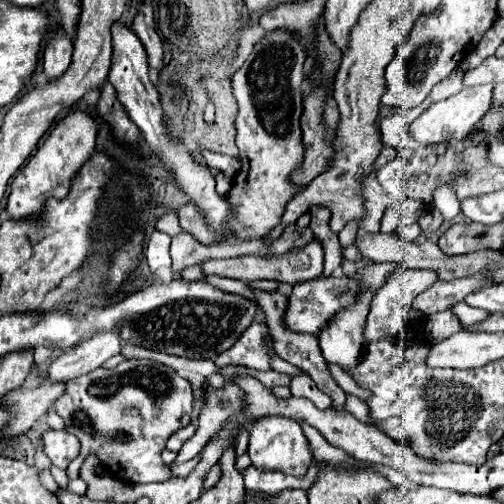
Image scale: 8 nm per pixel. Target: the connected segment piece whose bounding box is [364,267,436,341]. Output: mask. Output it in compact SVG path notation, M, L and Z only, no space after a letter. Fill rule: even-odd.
M396 267L396 271L384 281L384 287L378 289L378 293L372 299L372 309L368 313L368 321L366 321L366 329L364 335L368 341L376 341L388 335L396 335L396 331L400 329L402 321L406 321L412 301L414 297L424 291L424 287L430 287L436 281L436 273L434 271L420 271L420 269L402 269Z

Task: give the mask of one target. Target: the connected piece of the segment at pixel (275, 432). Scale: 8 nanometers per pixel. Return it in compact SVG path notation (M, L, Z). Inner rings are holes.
M270 415L260 417L250 431L248 455L254 467L262 471L280 471L292 477L304 477L306 471L314 465L312 449L306 435L302 433L300 425L288 417L270 417Z

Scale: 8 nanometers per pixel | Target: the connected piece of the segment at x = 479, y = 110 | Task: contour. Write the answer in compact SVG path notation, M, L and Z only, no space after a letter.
M476 85L476 87L464 87L458 95L452 95L448 99L442 99L438 103L432 103L414 123L410 123L408 133L426 145L434 143L446 143L448 139L464 139L464 135L472 133L476 123L490 111L494 97L494 87L488 85Z

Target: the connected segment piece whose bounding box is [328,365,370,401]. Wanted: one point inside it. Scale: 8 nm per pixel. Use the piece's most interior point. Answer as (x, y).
(343, 379)

